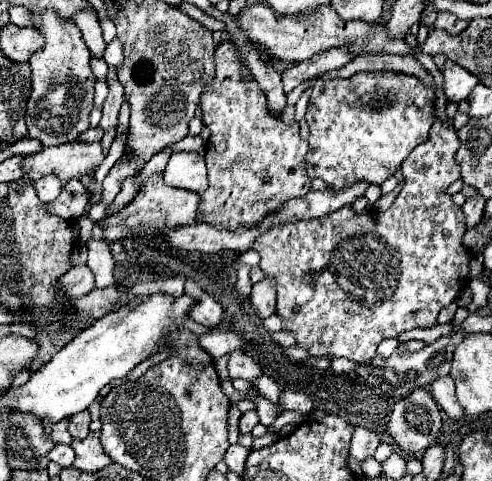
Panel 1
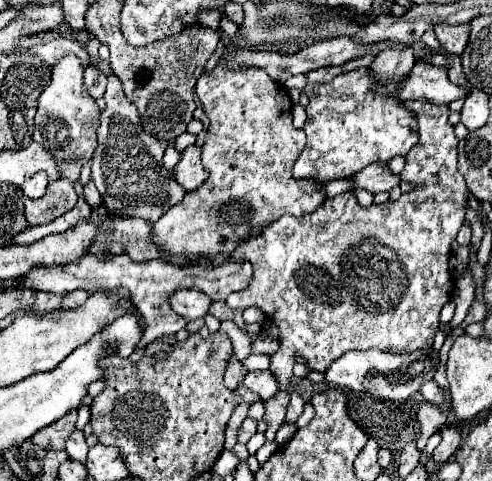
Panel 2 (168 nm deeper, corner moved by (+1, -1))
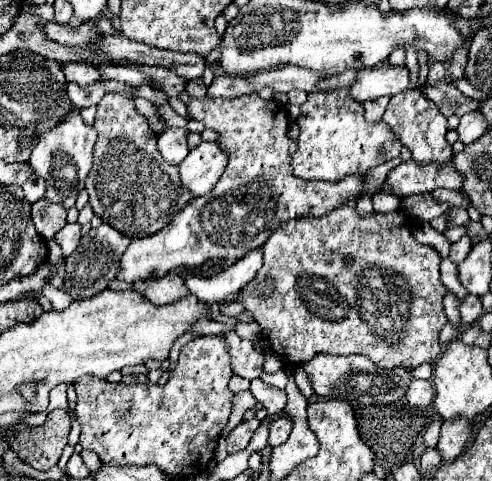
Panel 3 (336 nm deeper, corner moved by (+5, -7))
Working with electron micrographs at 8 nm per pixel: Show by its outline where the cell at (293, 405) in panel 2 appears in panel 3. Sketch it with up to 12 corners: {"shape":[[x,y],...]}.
{"shape":[[282,416],[268,426],[268,446],[280,446],[288,440],[292,420]]}

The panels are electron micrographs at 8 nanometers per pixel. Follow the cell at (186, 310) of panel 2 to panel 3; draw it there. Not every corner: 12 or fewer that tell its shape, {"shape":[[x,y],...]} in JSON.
{"shape":[[174,272],[148,276],[134,290],[158,306],[190,294]]}

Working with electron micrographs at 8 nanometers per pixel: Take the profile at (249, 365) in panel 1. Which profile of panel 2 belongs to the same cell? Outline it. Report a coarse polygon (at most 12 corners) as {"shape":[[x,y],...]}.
{"shape":[[270,370],[248,372],[244,386],[262,400],[278,392]]}

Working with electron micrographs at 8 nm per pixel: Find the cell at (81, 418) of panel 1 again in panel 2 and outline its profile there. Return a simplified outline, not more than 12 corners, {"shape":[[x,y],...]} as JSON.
{"shape":[[74,430],[66,442],[72,460],[84,462],[88,454],[82,430]]}

